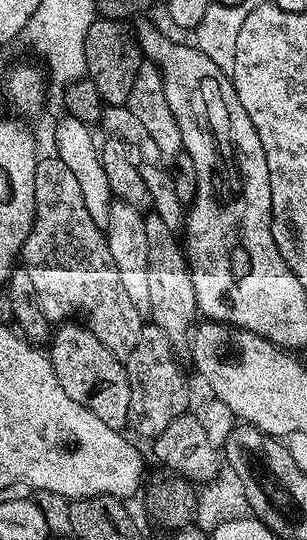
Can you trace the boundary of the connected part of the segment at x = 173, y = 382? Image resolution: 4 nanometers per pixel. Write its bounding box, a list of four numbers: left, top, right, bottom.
[126,324,189,440]

